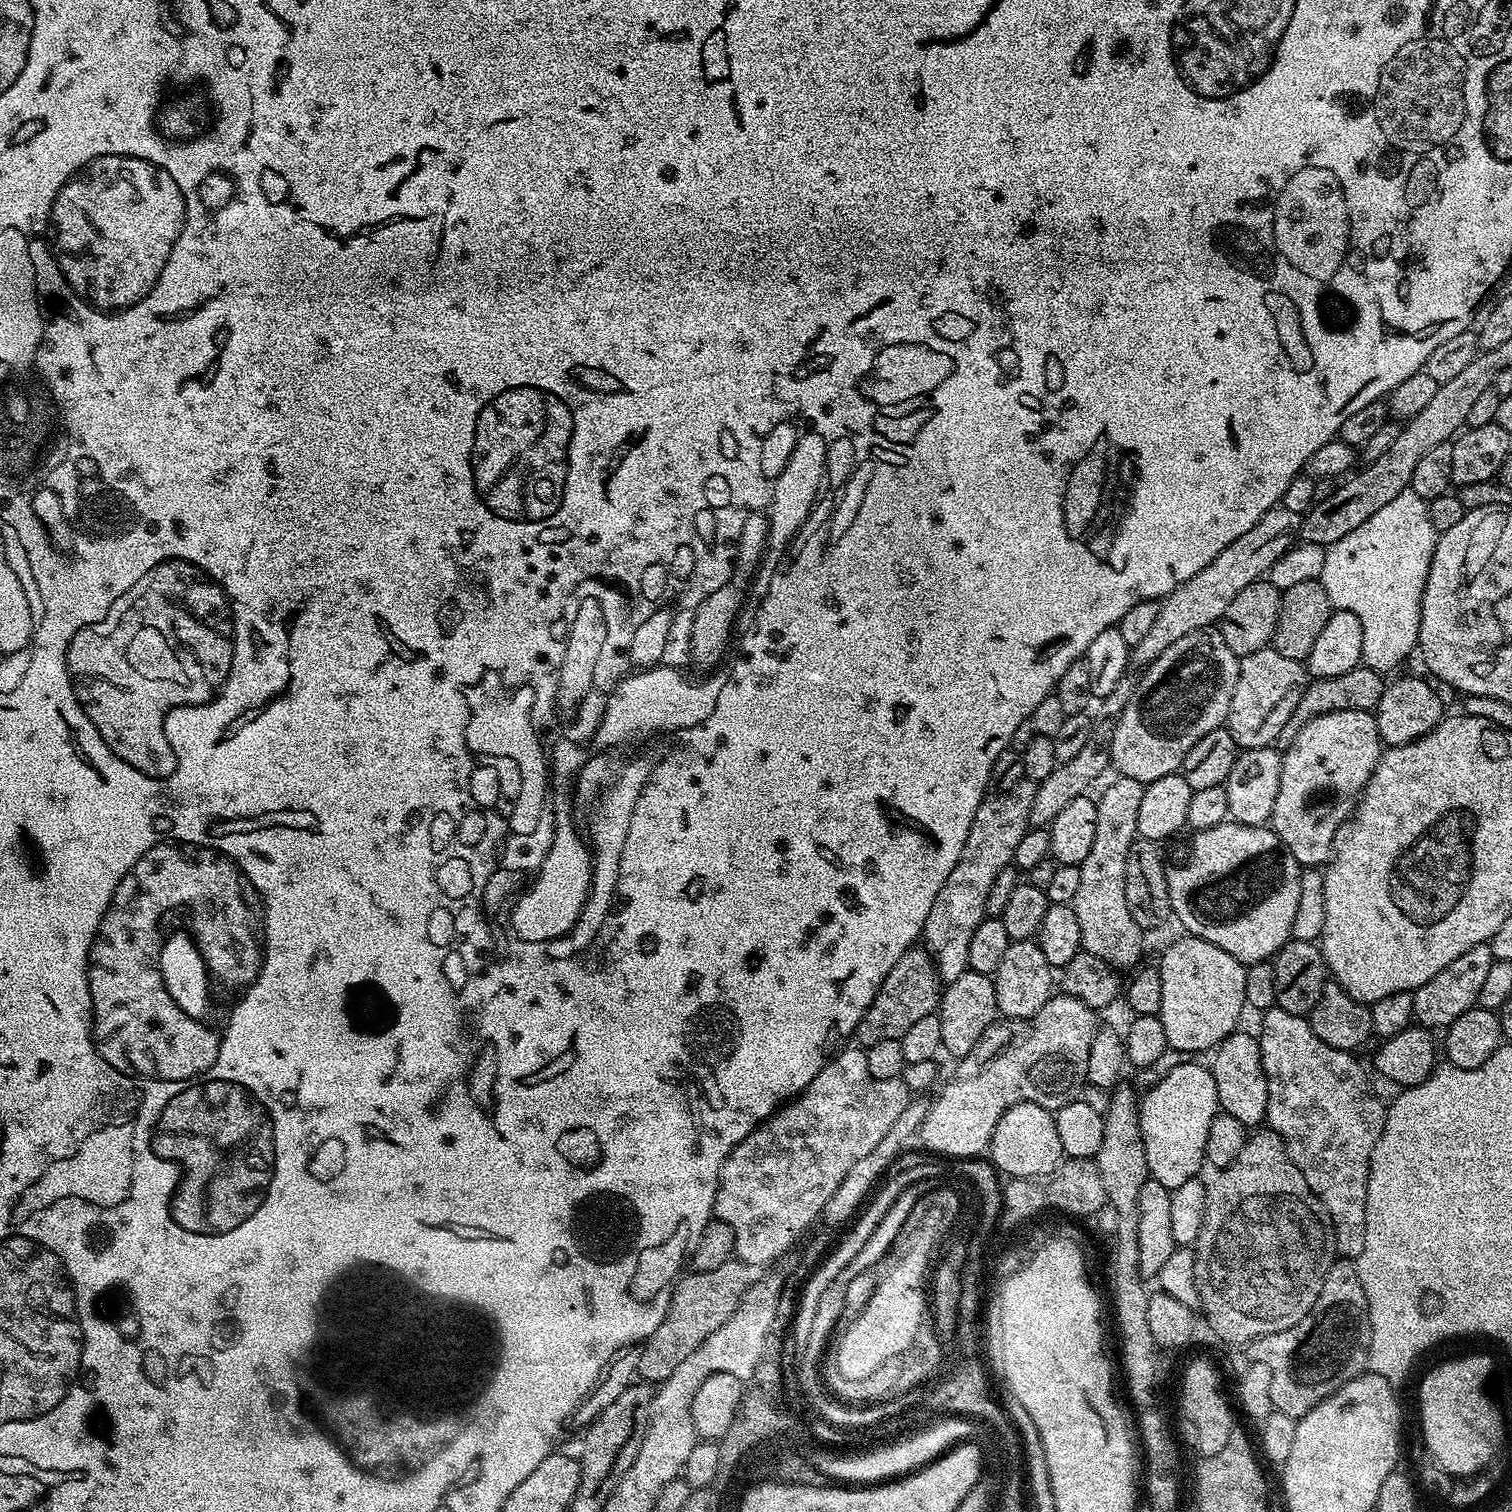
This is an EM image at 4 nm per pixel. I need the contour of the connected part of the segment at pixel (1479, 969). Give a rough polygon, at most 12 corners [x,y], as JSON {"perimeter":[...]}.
{"perimeter":[[1491,943],[1470,946],[1412,992],[1413,1021],[1446,1030],[1477,1007]]}

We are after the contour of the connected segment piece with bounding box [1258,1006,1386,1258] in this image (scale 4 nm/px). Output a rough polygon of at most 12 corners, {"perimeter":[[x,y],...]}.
{"perimeter":[[1271,1007],[1266,1124],[1362,1252],[1385,1101],[1351,1051]]}

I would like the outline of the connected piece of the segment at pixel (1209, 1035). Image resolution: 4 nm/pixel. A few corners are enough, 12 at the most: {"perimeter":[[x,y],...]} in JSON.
{"perimeter":[[1184,934],[1161,954],[1168,1047],[1207,1053],[1246,1012],[1246,968]]}

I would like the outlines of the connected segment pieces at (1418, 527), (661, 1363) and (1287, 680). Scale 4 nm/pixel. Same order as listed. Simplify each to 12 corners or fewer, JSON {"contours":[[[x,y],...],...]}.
{"contours":[[[1410,490],[1327,545],[1363,667],[1413,655],[1438,534]],[[735,1258],[675,1281],[648,1333],[641,1381],[674,1374],[754,1279]],[[1269,646],[1241,656],[1226,727],[1241,749],[1275,745],[1306,668]]]}

